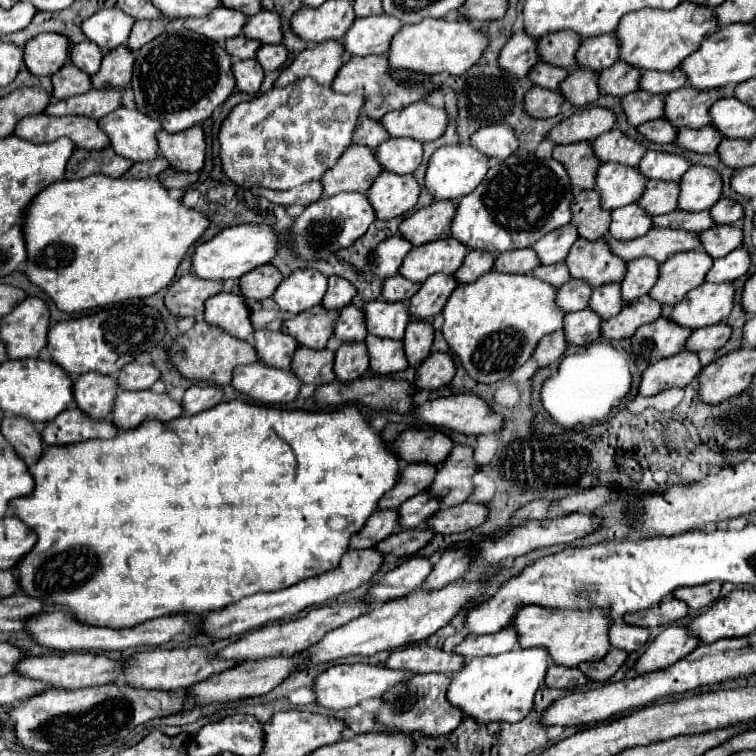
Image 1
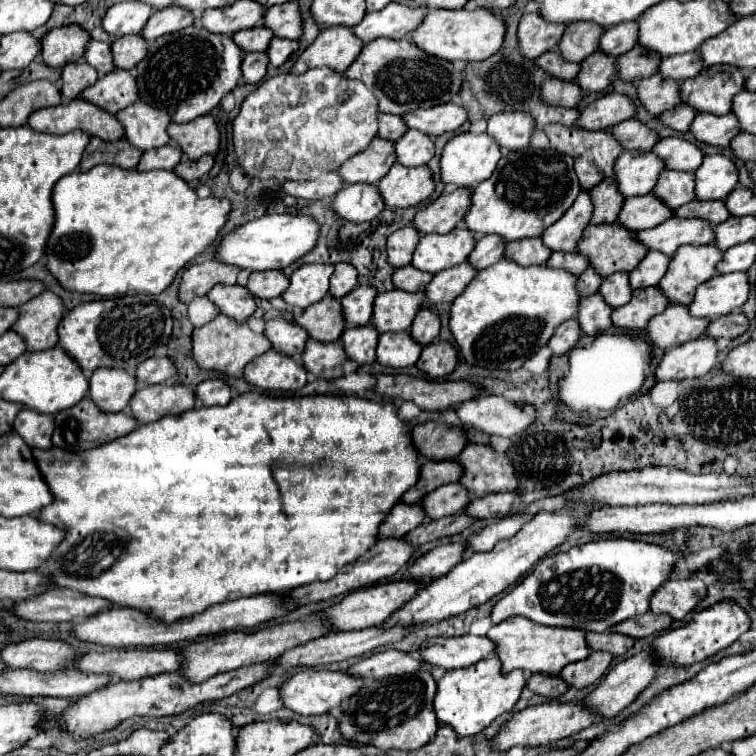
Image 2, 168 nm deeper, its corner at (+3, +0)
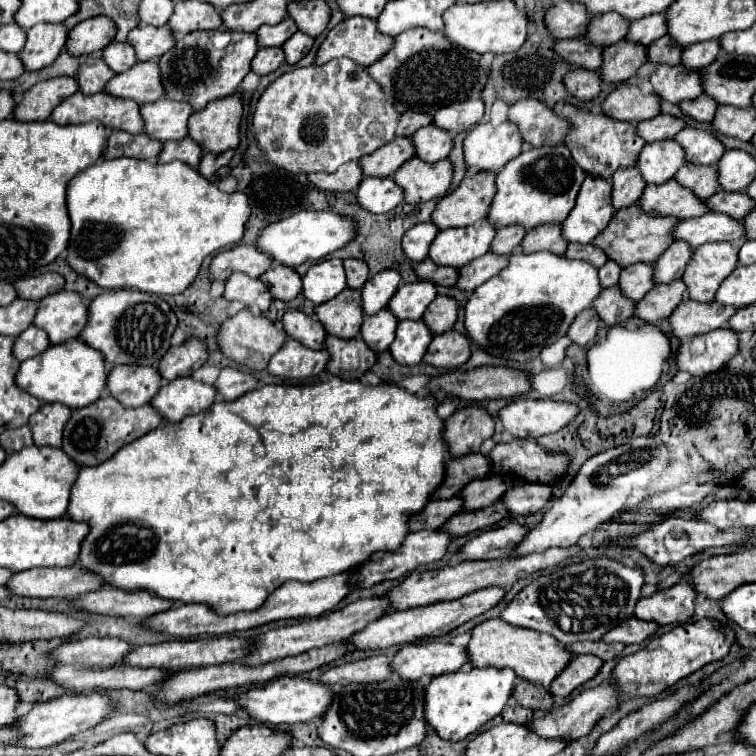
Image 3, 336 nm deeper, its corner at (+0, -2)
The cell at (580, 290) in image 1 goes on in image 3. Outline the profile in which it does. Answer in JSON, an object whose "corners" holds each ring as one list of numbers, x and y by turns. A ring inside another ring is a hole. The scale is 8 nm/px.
{"corners":[[609,260,603,268,599,268,599,280,601,280,601,286,603,286,603,288,617,286,621,270,623,270,623,268,621,268,615,260]]}

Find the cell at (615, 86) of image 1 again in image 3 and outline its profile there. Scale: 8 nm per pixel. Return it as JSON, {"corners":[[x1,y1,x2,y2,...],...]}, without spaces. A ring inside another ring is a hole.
{"corners":[[663,36,649,46,649,62,653,64,681,64,683,46,679,46,671,36]]}

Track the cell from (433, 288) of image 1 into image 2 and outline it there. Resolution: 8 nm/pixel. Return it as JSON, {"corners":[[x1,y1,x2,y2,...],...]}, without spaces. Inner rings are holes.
{"corners":[[468,262,434,274,432,282,426,286,426,292,424,292,428,304,436,306,442,302,454,302,454,298,468,286,474,274,476,270,472,270]]}

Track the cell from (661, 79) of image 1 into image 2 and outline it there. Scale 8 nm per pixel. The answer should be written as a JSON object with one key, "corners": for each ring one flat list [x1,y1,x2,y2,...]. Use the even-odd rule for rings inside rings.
{"corners":[[688,52,688,54,682,54,682,56,662,58,662,62,658,66,658,74,662,78,672,78,676,82,684,82,692,76,698,76,700,68,702,68,700,52]]}

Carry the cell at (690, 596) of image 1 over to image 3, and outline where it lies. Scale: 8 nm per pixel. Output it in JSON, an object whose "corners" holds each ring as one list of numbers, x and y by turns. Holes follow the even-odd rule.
{"corners":[[681,582,667,590,659,590,649,598,639,598,635,606,635,616,655,624,683,624,693,616,697,592]]}

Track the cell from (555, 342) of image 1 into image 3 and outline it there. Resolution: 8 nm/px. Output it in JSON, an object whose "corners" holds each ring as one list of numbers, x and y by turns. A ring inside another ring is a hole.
{"corners":[[587,308,587,310,583,310,575,320,573,320,573,324,571,324,571,328,569,328,569,338,575,342,575,344,579,344,579,346,589,346,589,344,593,344,593,340,595,340,595,336,597,336,597,330,599,330,599,326,601,326,601,320,599,320,599,316,597,316,597,324,595,324,595,308]]}

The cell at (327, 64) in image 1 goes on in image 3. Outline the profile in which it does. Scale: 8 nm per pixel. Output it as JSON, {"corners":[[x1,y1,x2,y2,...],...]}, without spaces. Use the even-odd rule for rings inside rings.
{"corners":[[349,16,339,22,325,38,317,52,315,64,325,64,333,58,353,58,363,66,371,66,393,48,393,38,377,30,377,20,365,16]]}

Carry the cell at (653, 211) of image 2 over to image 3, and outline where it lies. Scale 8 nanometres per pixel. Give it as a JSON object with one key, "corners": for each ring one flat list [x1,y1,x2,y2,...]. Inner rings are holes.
{"corners":[[675,178,665,184,647,184,639,200,643,210,657,216,673,216,679,220,703,216,709,212,709,206,693,194,693,190,681,186]]}

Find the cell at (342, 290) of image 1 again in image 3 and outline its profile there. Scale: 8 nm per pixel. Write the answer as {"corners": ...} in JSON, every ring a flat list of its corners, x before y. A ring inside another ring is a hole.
{"corners":[[349,258,349,260,345,260,345,270,347,270,347,286,349,288,363,288,363,284,369,278,367,264,363,260]]}

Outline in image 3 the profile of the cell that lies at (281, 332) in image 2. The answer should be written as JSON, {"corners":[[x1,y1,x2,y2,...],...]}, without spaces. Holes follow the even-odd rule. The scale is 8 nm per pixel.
{"corners":[[287,310,283,314,283,330,311,350,321,350,325,346,327,330,319,320,307,316,305,312]]}

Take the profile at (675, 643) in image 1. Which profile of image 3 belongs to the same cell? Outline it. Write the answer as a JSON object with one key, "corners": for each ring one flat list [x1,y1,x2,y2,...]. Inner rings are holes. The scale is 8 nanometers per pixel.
{"corners":[[605,682,597,688,591,688,591,690,583,690,581,694,577,694,571,702,547,712,543,718,539,720,533,720,527,724,529,730,533,730,533,734,541,736,541,738,567,738,567,740,577,740,581,736,587,736,595,722,599,718,605,716,605,710,609,708,617,708,617,698,613,698,613,684,611,682]]}

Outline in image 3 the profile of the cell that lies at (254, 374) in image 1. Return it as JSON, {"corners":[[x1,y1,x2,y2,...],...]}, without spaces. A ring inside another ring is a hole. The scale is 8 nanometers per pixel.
{"corners":[[287,340,287,344,271,358,267,370,273,376,291,378,291,380,307,380,323,372,329,364,331,356,327,350,311,350,297,340]]}

